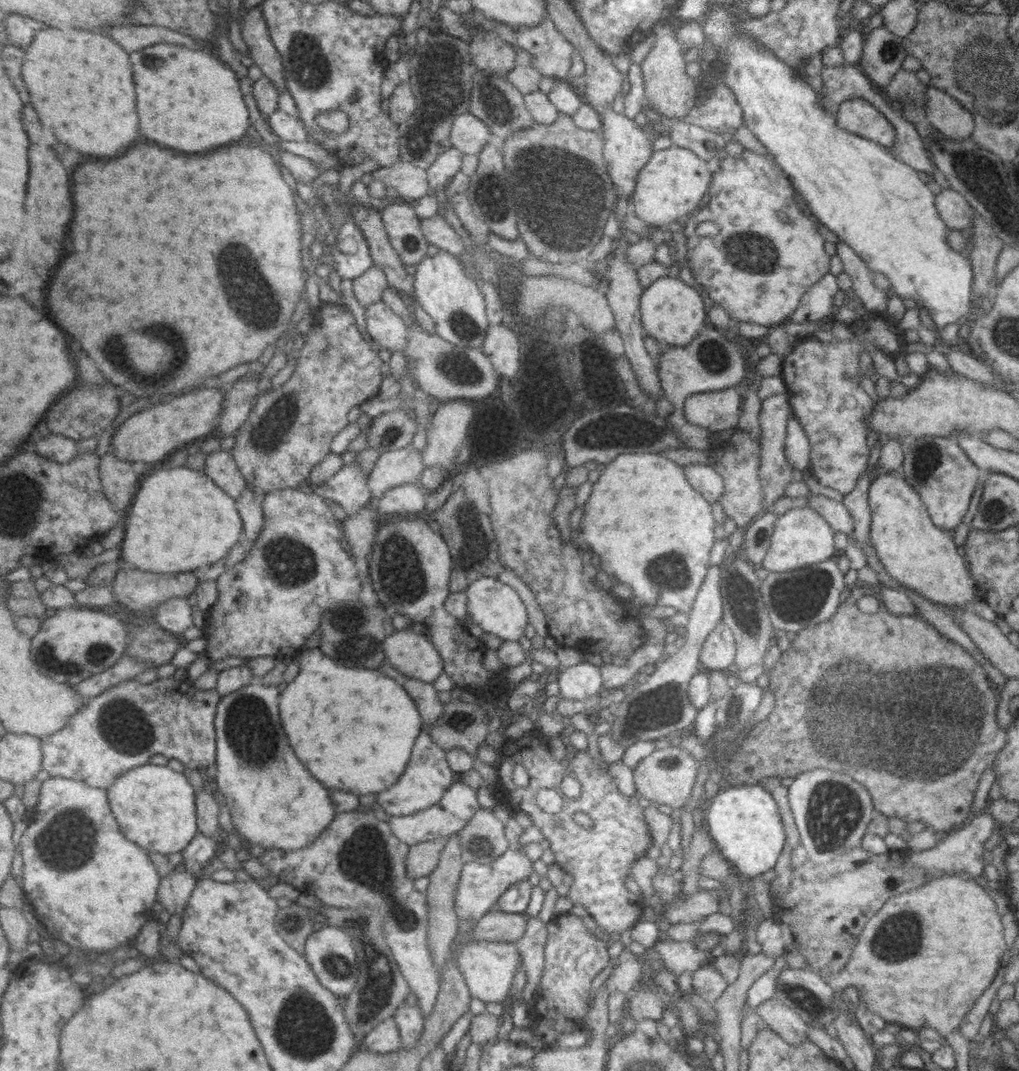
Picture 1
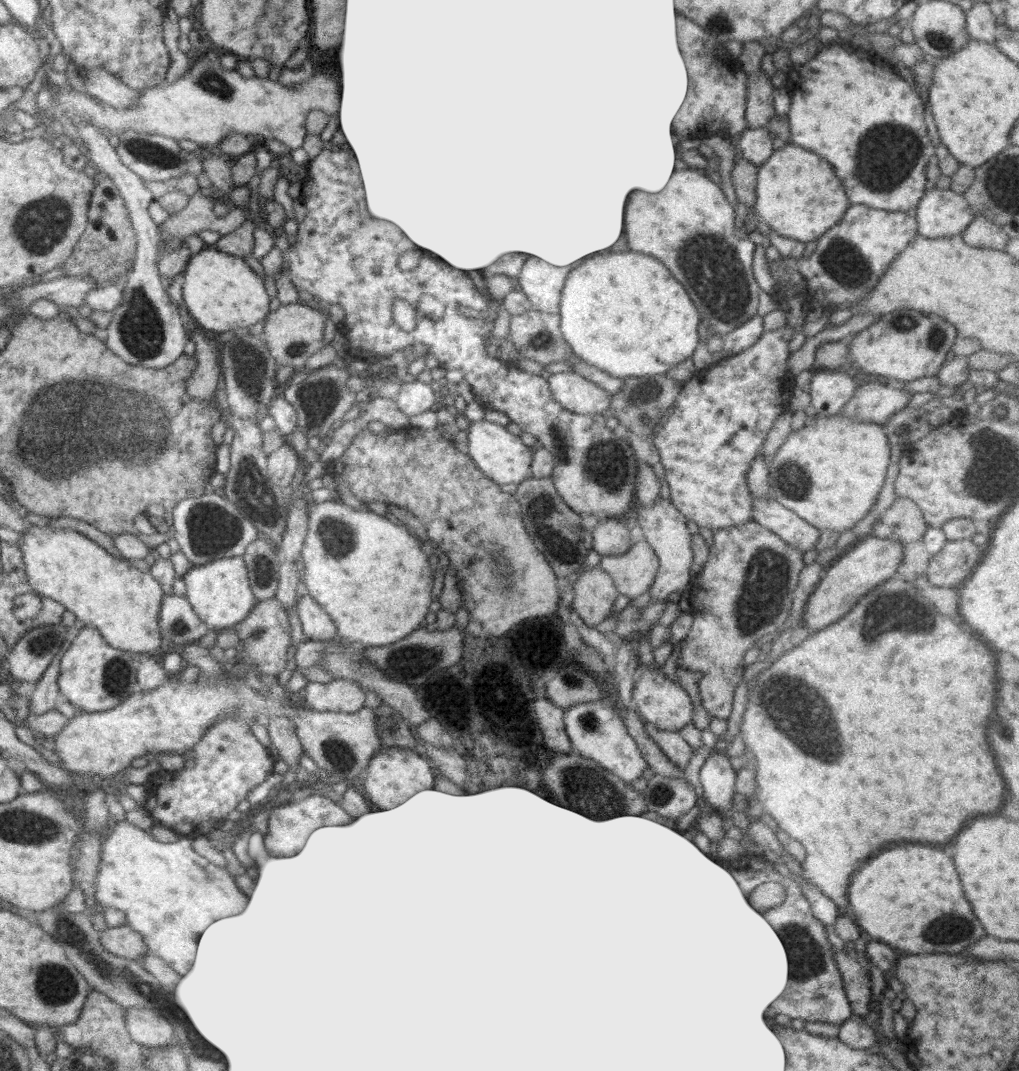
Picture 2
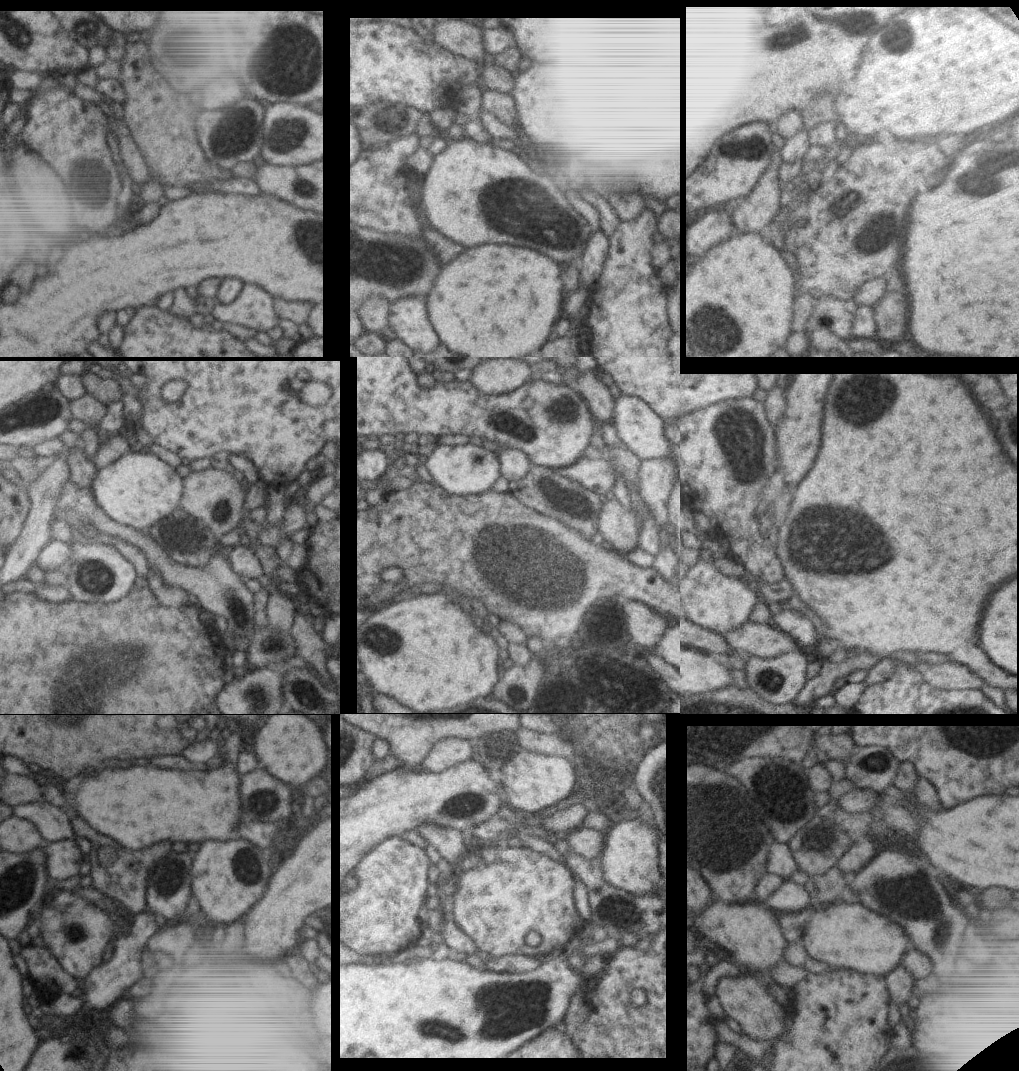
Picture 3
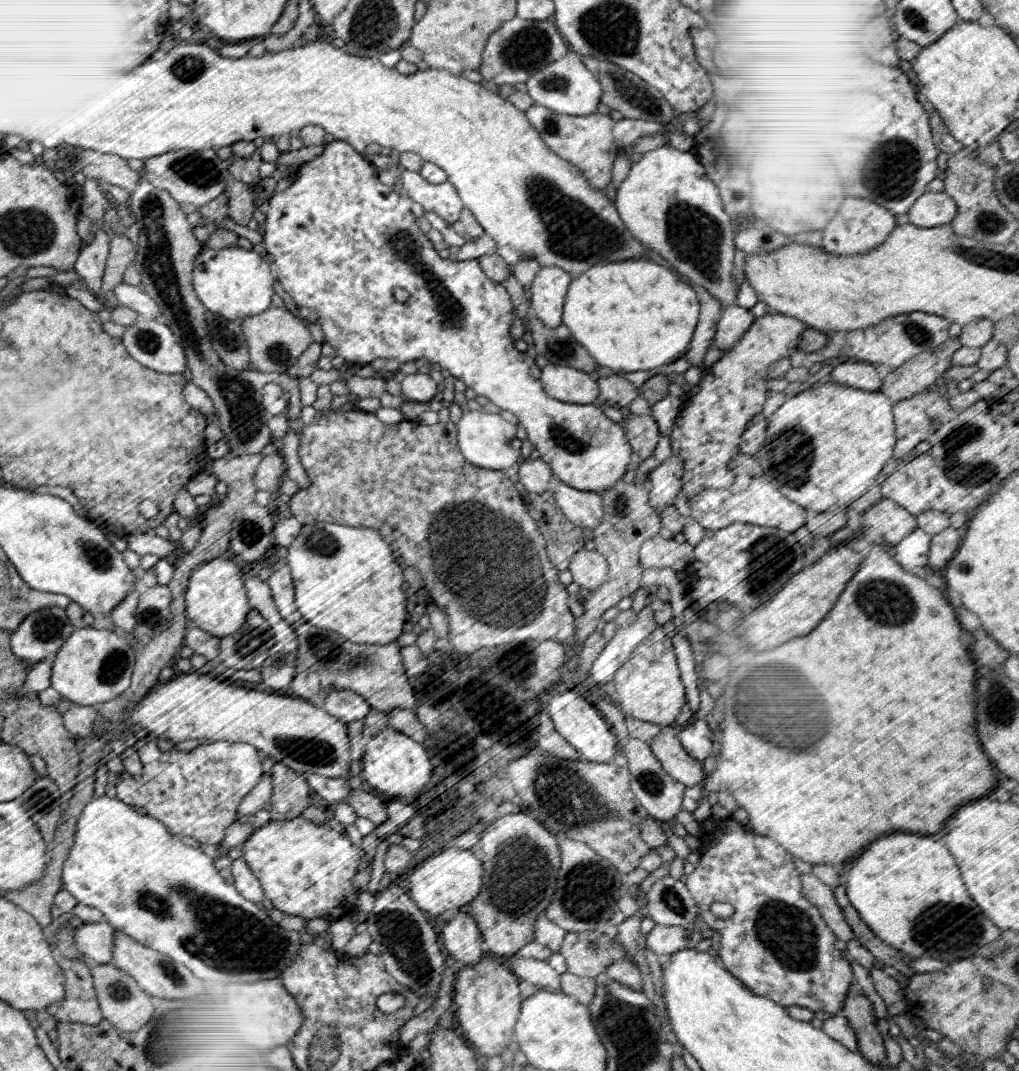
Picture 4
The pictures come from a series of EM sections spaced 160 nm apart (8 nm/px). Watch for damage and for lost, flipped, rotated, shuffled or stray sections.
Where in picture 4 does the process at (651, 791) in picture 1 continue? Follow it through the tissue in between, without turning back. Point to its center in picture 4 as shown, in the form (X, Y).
(275, 339)

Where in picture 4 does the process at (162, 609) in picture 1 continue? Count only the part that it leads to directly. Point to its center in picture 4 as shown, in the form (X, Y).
(863, 376)

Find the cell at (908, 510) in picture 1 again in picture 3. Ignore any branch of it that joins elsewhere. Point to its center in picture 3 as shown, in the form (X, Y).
(139, 807)

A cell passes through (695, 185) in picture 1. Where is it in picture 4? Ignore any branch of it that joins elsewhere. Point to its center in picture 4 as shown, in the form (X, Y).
(443, 885)

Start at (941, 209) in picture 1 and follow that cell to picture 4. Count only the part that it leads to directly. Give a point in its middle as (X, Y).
(96, 942)

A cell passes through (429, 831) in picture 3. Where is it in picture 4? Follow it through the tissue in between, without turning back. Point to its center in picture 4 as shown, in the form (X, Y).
(291, 793)

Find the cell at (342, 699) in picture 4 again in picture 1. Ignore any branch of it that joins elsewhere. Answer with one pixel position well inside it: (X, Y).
(713, 411)

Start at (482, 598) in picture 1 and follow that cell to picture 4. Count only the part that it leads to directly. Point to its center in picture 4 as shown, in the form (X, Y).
(485, 440)

